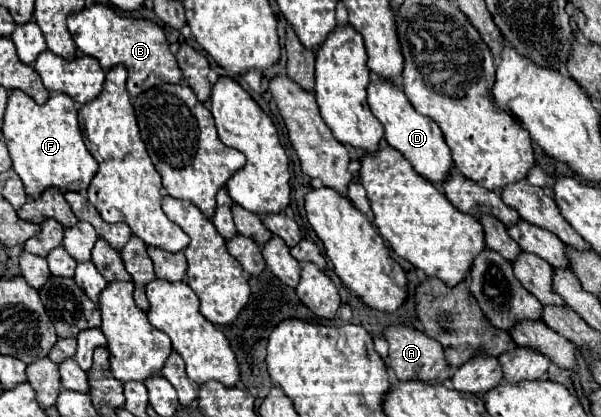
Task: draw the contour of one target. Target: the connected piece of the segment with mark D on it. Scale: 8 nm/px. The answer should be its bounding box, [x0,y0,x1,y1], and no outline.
[369,78,453,186]

